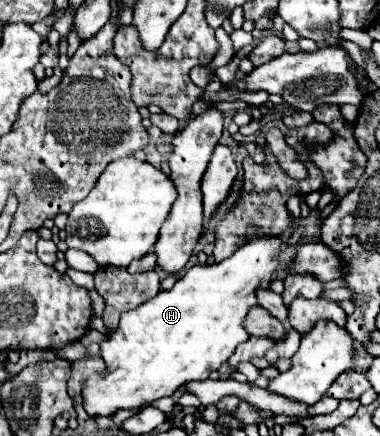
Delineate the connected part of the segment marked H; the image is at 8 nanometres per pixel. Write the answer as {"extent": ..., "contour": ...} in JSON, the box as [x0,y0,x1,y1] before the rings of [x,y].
{"extent":[82,234,284,416],"contour":[[[250,234],[248,242],[240,246],[228,260],[214,266],[190,268],[170,290],[160,290],[154,298],[146,300],[132,312],[120,318],[116,334],[112,332],[100,344],[100,358],[106,364],[104,374],[92,374],[86,378],[82,388],[82,400],[88,416],[112,416],[118,410],[142,410],[144,406],[172,396],[176,390],[192,380],[206,380],[210,372],[218,370],[236,350],[238,344],[250,336],[244,332],[244,316],[252,306],[258,304],[256,288],[270,286],[276,270],[276,250],[284,242],[274,236]]]}

